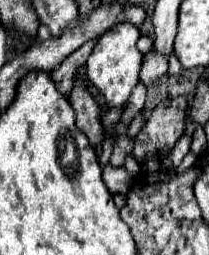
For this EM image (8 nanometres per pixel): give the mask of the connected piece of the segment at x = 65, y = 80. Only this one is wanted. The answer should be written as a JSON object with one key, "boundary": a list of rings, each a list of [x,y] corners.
{"boundary":[[[88,41],[86,45],[82,45],[82,49],[76,49],[72,55],[68,55],[52,73],[52,81],[56,81],[56,89],[60,89],[60,93],[64,93],[64,97],[68,99],[68,93],[72,91],[72,81],[74,81],[74,73],[76,69],[88,59],[92,47],[96,45],[96,41]]]}

